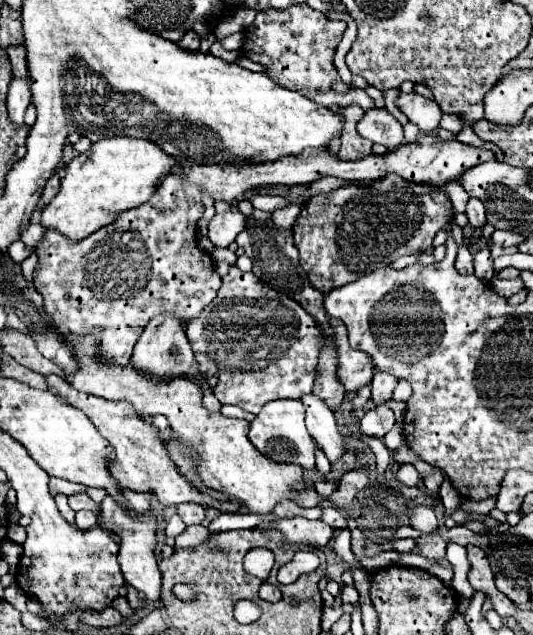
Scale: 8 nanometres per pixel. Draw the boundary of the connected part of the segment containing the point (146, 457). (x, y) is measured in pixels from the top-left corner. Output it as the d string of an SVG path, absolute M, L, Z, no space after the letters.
M48 375L46 377L48 389L52 393L58 393L60 397L64 397L68 403L72 403L74 407L82 409L88 419L94 423L94 427L100 431L100 435L110 443L110 447L114 449L114 457L108 461L108 471L110 475L122 483L122 487L128 487L132 491L138 493L154 493L156 499L162 505L178 505L184 501L194 501L200 505L208 505L208 507L216 507L218 511L228 511L234 513L238 511L240 503L238 501L214 501L208 495L198 493L176 469L176 465L170 461L168 451L164 447L164 443L160 441L156 429L146 423L144 419L140 419L124 401L106 401L88 393L80 393L72 387L72 383L68 381L68 377L64 375Z

